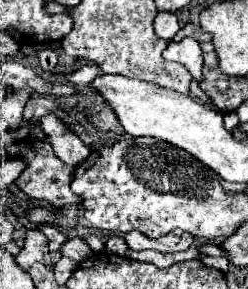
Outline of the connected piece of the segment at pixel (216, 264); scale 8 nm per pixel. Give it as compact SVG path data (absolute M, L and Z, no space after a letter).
M197 257L197 259L201 259L203 265L209 265L213 269L219 269L223 273L229 271L229 261L225 257Z

